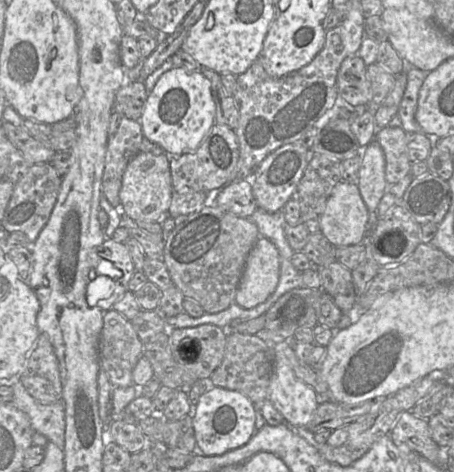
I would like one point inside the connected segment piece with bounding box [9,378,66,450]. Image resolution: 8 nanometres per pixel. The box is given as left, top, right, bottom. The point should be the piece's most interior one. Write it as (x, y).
(49, 420)

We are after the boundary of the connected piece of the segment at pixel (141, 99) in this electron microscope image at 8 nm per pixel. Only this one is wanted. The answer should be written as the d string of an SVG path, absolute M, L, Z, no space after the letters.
M127 80L116 93L114 111L123 117L139 121L148 94L143 80Z

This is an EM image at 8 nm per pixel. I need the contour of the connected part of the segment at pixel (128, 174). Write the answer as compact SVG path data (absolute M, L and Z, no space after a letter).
M140 152L128 163L119 197L124 213L134 221L159 222L167 216L174 193L170 170L171 156Z

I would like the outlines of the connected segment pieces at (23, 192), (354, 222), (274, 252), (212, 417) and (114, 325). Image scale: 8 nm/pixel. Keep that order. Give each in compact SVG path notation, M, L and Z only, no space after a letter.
M51 162L31 165L27 173L14 184L1 226L9 233L24 233L29 242L34 243L51 216L61 183L62 177L58 175Z
M340 181L320 216L321 233L335 247L361 244L368 219L369 211L358 186Z
M260 237L247 257L235 303L252 309L265 302L275 291L279 276L278 249L269 239Z
M209 387L201 395L193 417L198 452L216 456L244 446L256 432L255 421L255 404L247 396L238 391Z
M116 310L104 312L100 336L100 365L113 388L132 386L133 369L143 356L143 342L131 321Z

